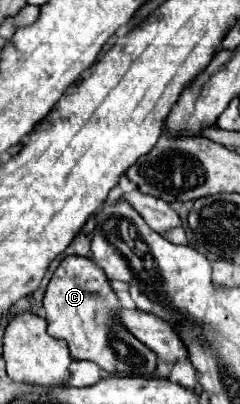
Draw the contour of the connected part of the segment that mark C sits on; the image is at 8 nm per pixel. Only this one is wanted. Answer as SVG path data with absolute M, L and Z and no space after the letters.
M68 255L62 259L44 295L48 333L56 339L68 341L74 359L94 361L112 375L128 373L150 377L156 369L158 357L118 321L116 313L120 307L120 299L110 287L110 279L104 271L94 263L94 259L80 255Z

